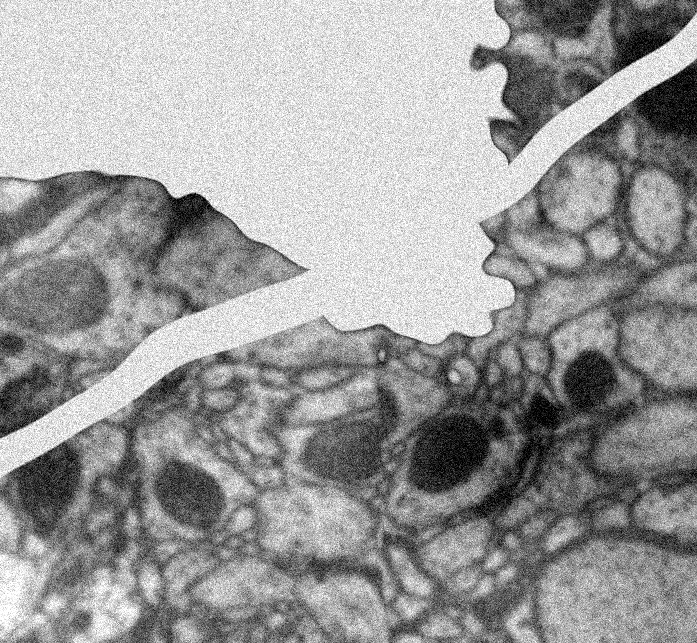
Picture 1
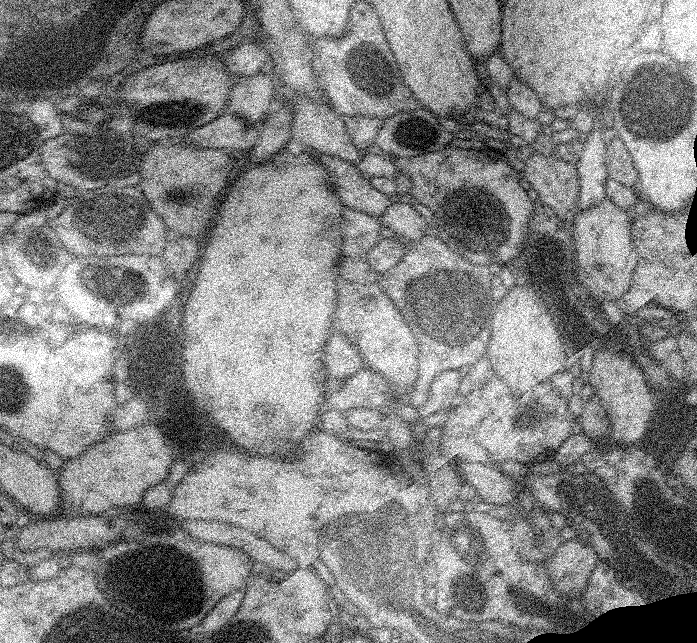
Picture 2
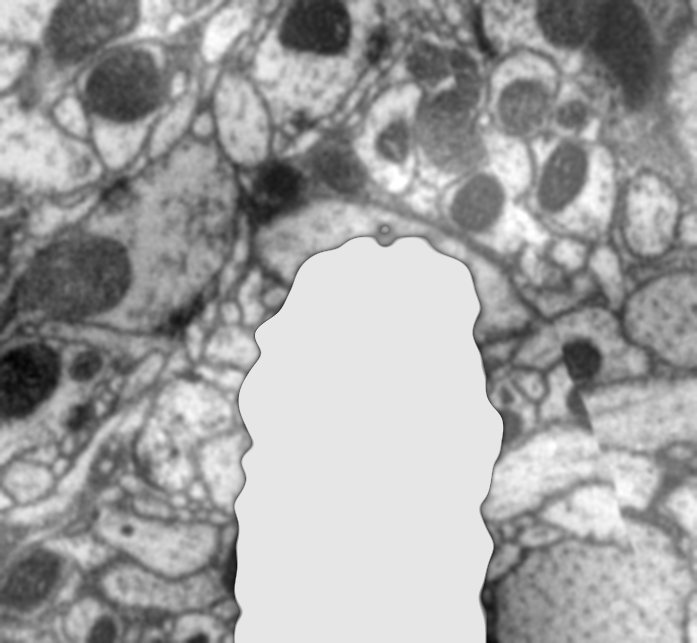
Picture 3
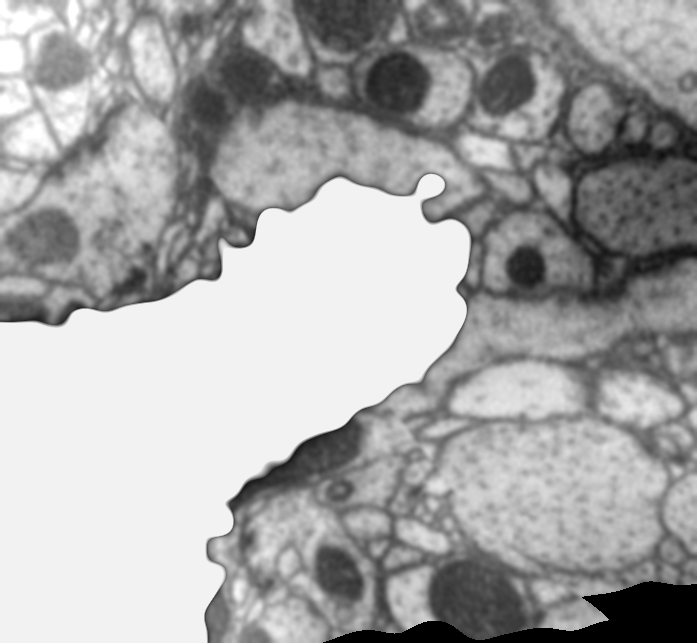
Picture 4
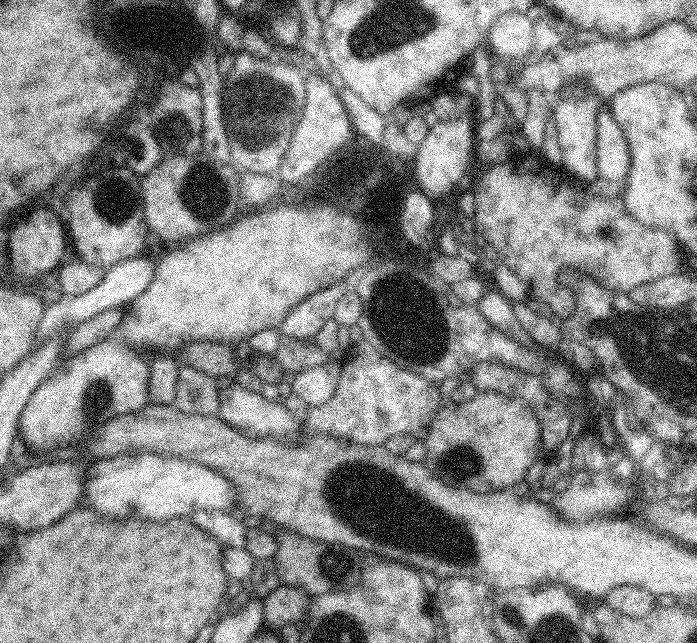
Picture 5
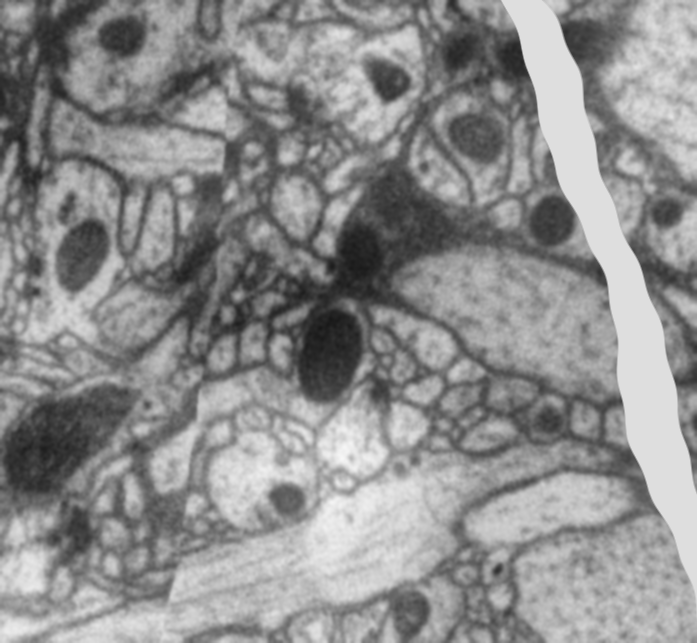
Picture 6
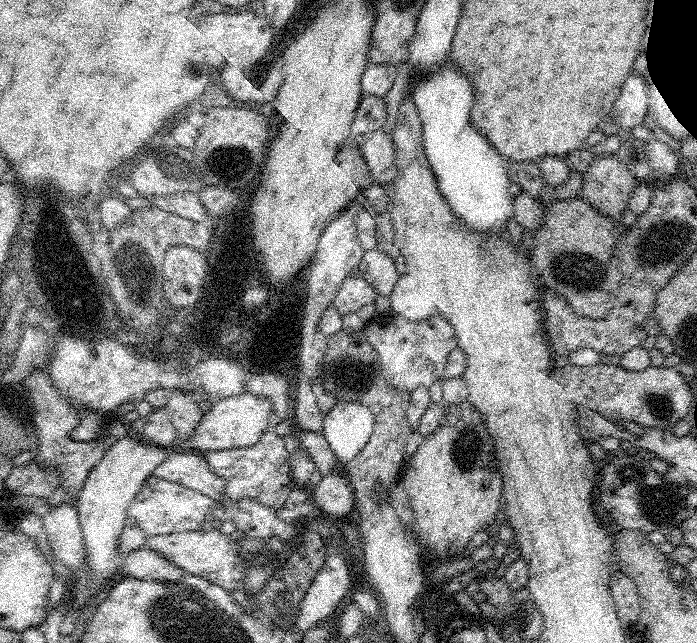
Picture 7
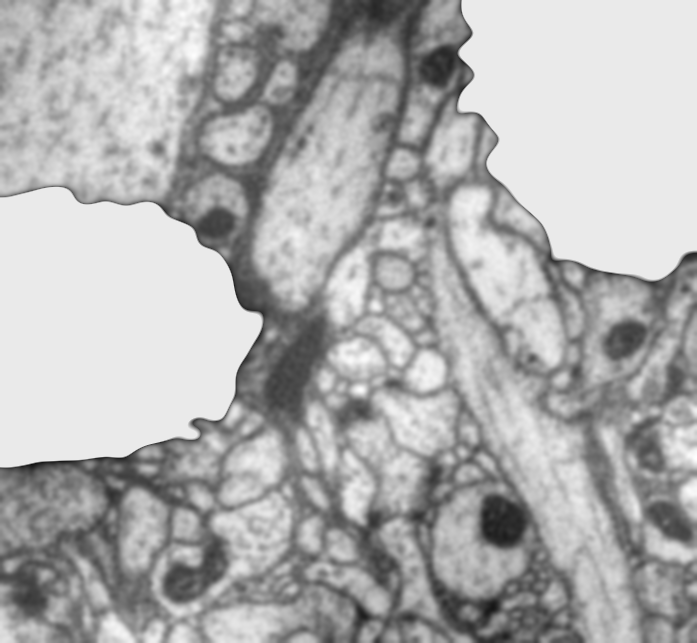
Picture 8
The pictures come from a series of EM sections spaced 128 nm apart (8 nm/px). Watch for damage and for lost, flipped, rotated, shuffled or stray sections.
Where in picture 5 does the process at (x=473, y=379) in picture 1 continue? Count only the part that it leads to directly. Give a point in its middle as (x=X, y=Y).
(x=315, y=387)

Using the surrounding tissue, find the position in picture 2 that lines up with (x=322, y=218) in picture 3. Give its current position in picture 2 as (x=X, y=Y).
(x=214, y=341)

